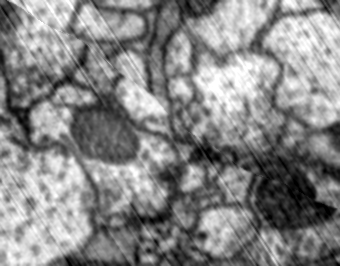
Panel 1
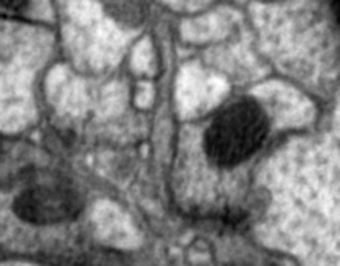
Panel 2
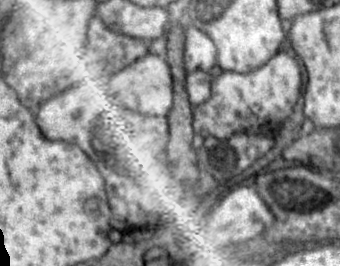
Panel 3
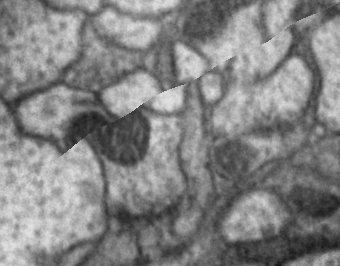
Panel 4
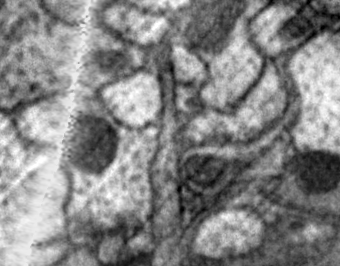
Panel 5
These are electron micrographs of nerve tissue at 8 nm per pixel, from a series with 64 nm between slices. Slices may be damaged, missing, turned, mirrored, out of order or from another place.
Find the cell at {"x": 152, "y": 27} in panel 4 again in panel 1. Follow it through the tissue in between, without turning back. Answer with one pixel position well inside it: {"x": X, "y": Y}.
{"x": 95, "y": 23}

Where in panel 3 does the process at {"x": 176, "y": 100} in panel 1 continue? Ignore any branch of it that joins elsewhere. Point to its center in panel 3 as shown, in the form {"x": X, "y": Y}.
{"x": 199, "y": 83}

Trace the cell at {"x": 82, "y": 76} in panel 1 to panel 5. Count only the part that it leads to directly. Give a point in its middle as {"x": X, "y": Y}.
{"x": 105, "y": 58}

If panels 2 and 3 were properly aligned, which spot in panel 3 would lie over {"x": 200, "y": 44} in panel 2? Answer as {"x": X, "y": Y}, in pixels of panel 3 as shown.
{"x": 139, "y": 38}

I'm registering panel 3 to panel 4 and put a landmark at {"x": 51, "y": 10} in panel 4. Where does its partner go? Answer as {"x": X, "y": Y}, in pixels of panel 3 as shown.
{"x": 59, "y": 1}

